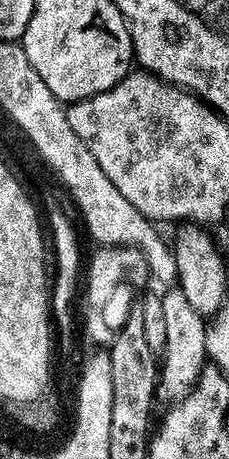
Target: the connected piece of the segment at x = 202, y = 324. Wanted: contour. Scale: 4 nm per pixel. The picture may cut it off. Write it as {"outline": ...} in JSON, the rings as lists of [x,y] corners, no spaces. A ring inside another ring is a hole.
{"outline":[[[179,287],[163,290],[160,302],[162,316],[166,322],[166,343],[162,350],[160,379],[156,382],[156,399],[161,406],[177,405],[196,386],[200,372],[206,364],[206,319],[194,307]]]}

